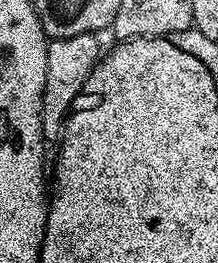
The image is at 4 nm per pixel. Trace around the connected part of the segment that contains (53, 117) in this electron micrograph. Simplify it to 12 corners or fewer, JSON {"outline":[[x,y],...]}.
{"outline":[[99,35],[49,39],[40,117],[58,142],[102,59]]}

